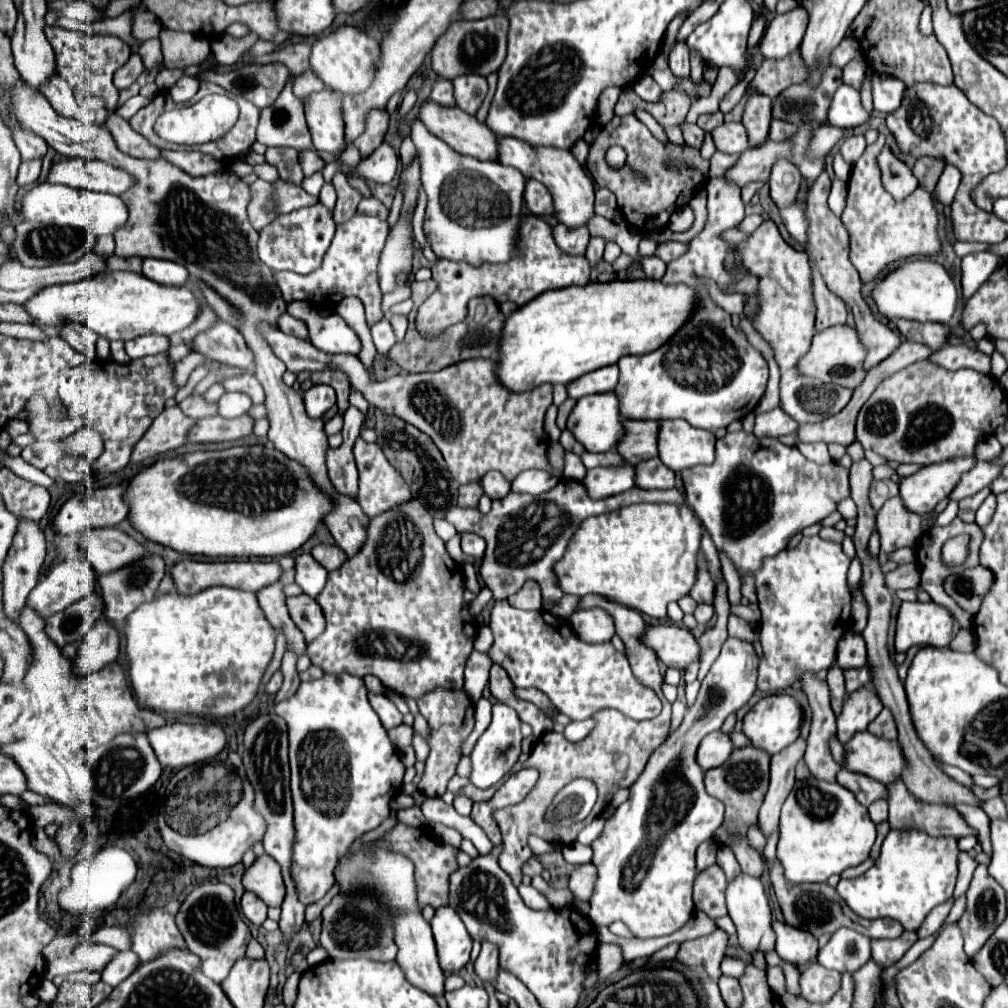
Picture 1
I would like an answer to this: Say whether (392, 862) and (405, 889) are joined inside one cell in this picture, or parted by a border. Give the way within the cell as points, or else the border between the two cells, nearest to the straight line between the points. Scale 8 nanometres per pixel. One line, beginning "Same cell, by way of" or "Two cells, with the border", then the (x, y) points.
Same cell, by way of (400, 876)

